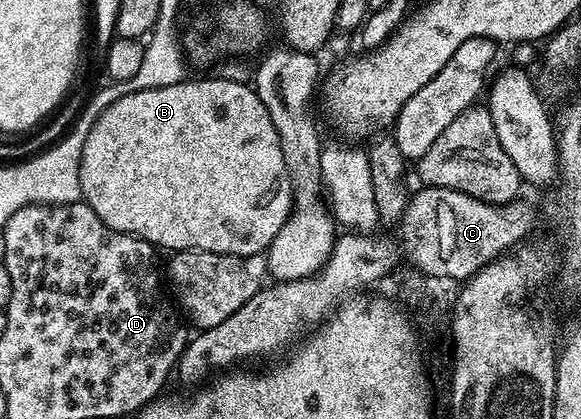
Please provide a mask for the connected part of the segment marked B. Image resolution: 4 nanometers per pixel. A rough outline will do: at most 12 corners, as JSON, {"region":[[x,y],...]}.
{"region":[[247,82],[118,97],[80,194],[168,253],[267,252],[294,202]]}

